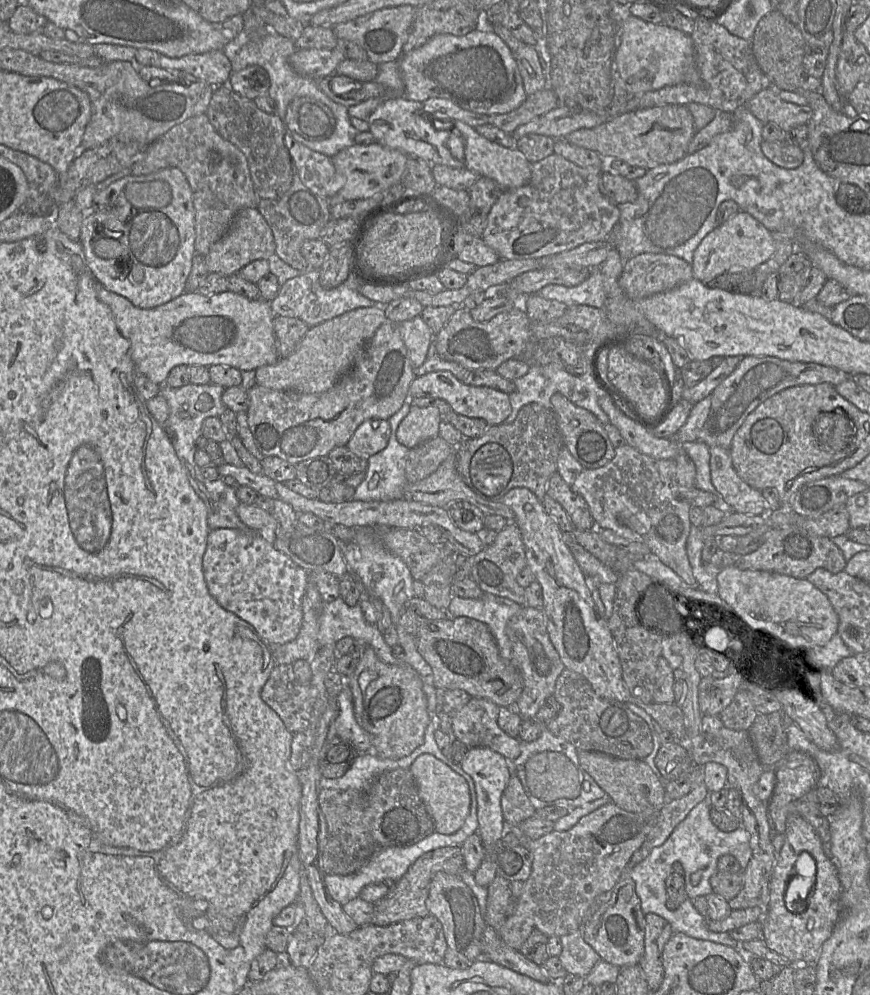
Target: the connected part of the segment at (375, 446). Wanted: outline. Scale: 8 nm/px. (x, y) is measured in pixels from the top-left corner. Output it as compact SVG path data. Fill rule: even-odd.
M369 419L359 425L346 446L354 454L368 459L387 446L389 437L388 420Z

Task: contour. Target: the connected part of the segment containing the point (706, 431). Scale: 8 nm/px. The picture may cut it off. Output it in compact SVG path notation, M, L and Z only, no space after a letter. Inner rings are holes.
M772 356L742 357L736 369L711 393L710 412L698 440L709 447L730 449L733 437L746 417L768 398L799 385L829 383L836 386L850 377L842 370L817 363L792 362Z

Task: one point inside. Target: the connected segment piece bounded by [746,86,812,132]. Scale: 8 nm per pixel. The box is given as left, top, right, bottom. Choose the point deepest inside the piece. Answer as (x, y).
(767, 106)

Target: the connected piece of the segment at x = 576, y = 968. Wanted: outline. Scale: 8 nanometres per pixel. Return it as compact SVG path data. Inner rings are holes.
M581 931L560 937L560 942L562 952L558 959L567 975L587 977L601 960L598 953L583 939Z

